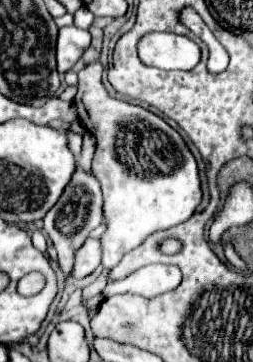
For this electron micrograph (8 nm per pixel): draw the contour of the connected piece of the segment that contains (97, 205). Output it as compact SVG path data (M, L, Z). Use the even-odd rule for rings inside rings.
M77 169L71 183L65 187L59 203L51 207L51 211L43 219L45 231L49 239L53 241L59 257L59 267L65 277L71 275L73 271L73 261L75 261L75 251L85 243L89 233L103 223L103 195L99 189L99 181L91 175L85 173L83 169Z

